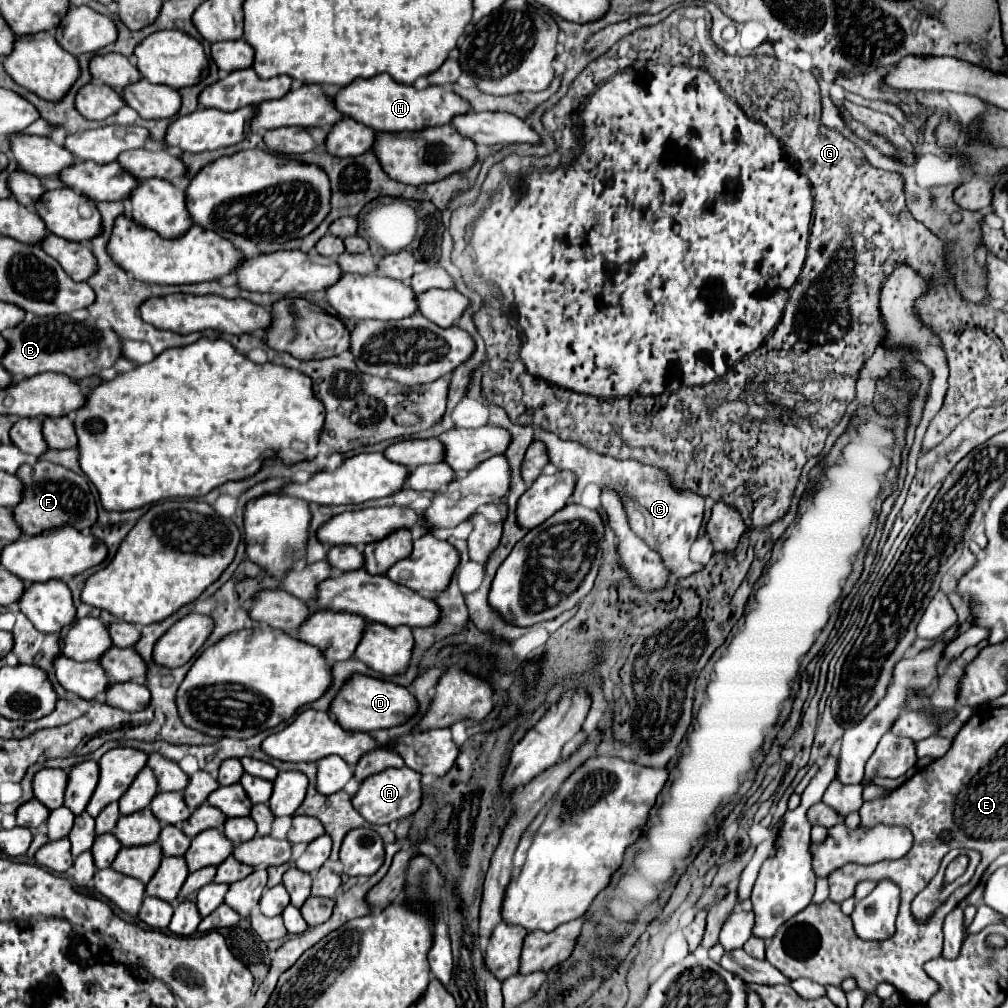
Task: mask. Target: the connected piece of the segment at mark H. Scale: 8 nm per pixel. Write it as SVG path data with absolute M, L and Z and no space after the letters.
M386 74L374 78L358 78L352 84L340 88L334 94L334 106L342 116L352 118L374 132L402 132L402 130L422 130L428 126L448 124L452 116L468 112L468 102L456 96L450 86L428 86L418 90L408 84L398 84Z

